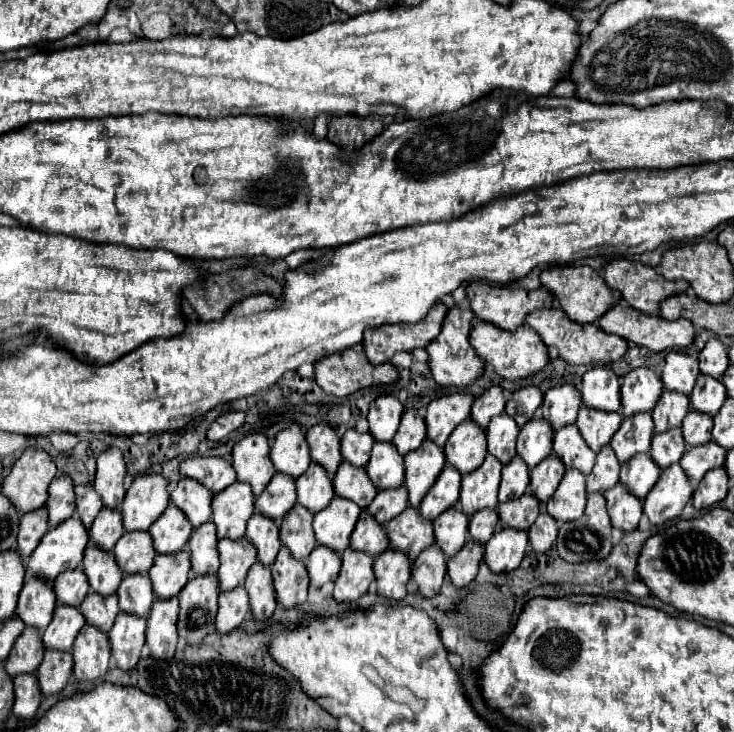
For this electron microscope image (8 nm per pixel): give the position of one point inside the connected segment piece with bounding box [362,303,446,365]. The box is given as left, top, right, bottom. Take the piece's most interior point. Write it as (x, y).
(380, 344)

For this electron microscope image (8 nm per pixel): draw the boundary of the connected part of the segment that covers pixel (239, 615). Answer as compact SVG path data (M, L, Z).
M238 585L230 591L220 591L220 609L216 617L216 631L230 633L230 629L240 627L248 611L250 611L250 605L248 605L248 593L244 585Z

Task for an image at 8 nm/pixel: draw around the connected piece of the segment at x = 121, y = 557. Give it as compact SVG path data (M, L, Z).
M148 531L124 533L114 547L114 555L116 555L118 565L124 569L124 573L146 575L156 557L154 545L152 545L152 535Z

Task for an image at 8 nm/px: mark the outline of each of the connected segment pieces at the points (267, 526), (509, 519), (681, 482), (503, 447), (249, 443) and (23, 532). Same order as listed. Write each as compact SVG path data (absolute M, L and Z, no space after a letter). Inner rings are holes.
M254 513L246 527L246 537L254 543L258 551L258 561L262 561L268 567L274 563L274 557L282 545L278 531L278 523L260 513Z
M524 493L518 499L510 499L506 503L498 505L502 527L514 527L528 531L530 525L536 521L536 517L542 511L542 503L532 493Z
M670 465L660 473L660 479L644 499L644 513L652 525L662 525L680 515L690 501L694 489L680 465Z
M502 413L492 417L490 425L486 427L488 437L488 453L498 457L502 465L510 463L516 455L516 437L518 437L518 425L510 415Z
M250 433L242 441L238 441L232 451L232 463L238 481L248 483L256 495L264 491L264 487L276 473L270 461L268 439L262 433Z
M40 507L32 513L22 515L20 521L20 533L18 533L18 551L22 551L24 561L30 557L30 553L36 549L44 533L48 531L48 513L46 507Z

